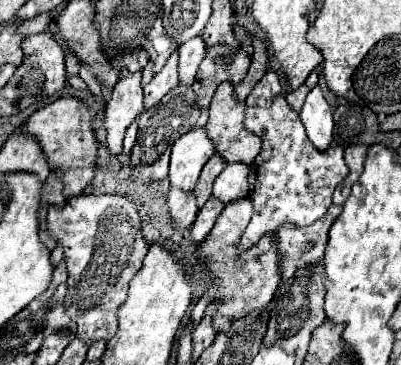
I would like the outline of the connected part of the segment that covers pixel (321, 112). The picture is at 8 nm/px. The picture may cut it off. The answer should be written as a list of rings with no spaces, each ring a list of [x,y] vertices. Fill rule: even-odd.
[[[318,84],[306,96],[304,106],[300,110],[300,118],[306,126],[306,134],[312,140],[312,144],[320,150],[328,148],[328,144],[332,142],[334,120],[332,120],[332,108],[324,100],[322,90],[320,90]]]

